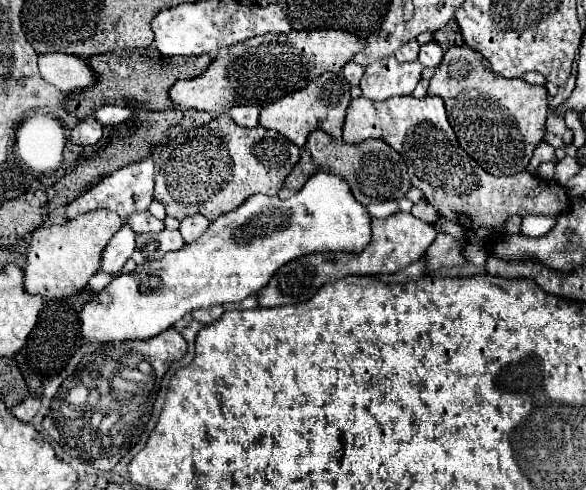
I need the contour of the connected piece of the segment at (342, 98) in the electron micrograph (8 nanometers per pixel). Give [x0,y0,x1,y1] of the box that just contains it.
[259,73,351,147]

